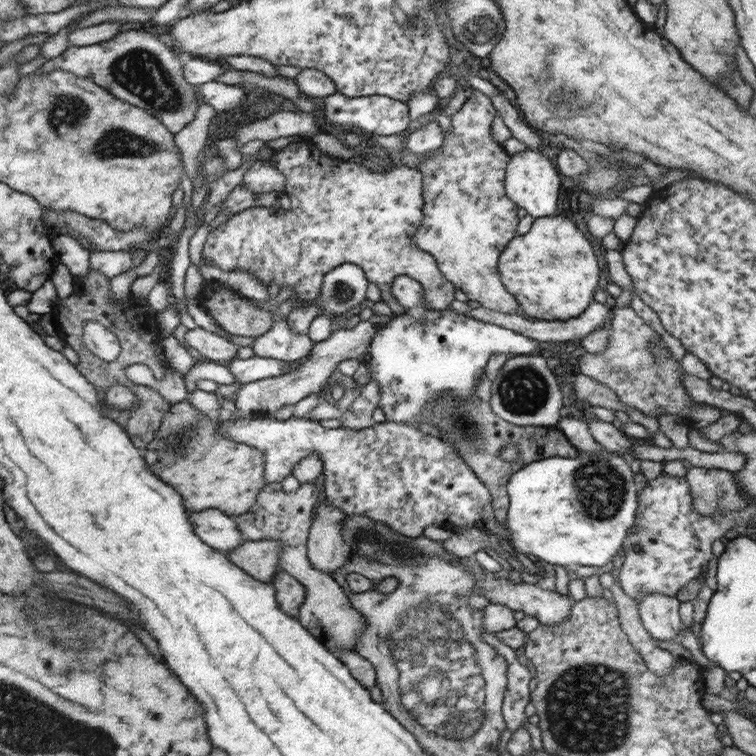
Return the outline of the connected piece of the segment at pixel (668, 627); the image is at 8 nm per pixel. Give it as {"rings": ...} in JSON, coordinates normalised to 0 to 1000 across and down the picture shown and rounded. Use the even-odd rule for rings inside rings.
{"rings":[[[856,784],[841,794],[848,825],[868,848],[893,847],[903,828],[896,812],[898,798],[893,790],[869,784]]]}

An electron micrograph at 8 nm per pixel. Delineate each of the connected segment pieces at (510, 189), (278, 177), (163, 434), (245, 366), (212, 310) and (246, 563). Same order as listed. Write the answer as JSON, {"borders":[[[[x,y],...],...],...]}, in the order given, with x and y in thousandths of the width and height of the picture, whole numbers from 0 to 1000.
{"borders":[[[[696,197],[673,205],[672,222],[667,228],[667,253],[684,270],[685,275],[694,278],[698,286],[704,288],[716,288],[716,286],[729,286],[734,278],[737,267],[737,254],[739,254],[739,233],[731,222],[731,217],[718,209],[713,200]]],[[[337,212],[332,221],[324,225],[316,246],[329,249],[335,257],[372,253],[377,245],[377,233],[361,218],[345,212]]],[[[292,542],[292,548],[284,554],[278,554],[276,549],[269,544],[263,548],[271,550],[269,553],[271,558],[266,558],[266,561],[245,563],[245,566],[234,566],[234,569],[210,569],[210,574],[201,582],[192,603],[197,608],[196,615],[202,619],[202,624],[208,624],[208,630],[218,630],[218,635],[224,635],[221,640],[234,640],[234,648],[245,656],[247,667],[255,669],[253,676],[266,677],[271,675],[271,669],[276,669],[276,672],[287,672],[304,684],[323,680],[336,669],[341,651],[353,647],[349,603],[337,591],[307,583],[288,573],[291,561],[296,561],[302,556],[313,556],[319,552],[317,546]]],[[[336,470],[324,475],[312,472],[307,479],[300,480],[299,485],[317,509],[374,495],[370,476],[343,474]]],[[[270,373],[262,396],[292,435],[311,444],[340,447],[356,437],[356,413],[337,407],[332,396],[288,373]]],[[[323,714],[298,734],[331,763],[356,771],[368,753],[370,728],[370,717],[365,714]]]]}

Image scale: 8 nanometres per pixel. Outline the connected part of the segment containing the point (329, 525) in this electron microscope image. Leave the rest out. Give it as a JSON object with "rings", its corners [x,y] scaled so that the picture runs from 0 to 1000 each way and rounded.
{"rings":[[[433,659],[418,667],[405,714],[405,734],[415,753],[438,759],[459,743],[464,728],[451,706],[455,683]]]}

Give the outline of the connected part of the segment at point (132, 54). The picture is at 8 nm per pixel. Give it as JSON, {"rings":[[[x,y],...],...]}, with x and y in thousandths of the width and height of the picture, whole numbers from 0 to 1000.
{"rings":[[[192,40],[163,41],[152,50],[118,61],[98,61],[57,87],[57,95],[87,93],[118,103],[155,130],[190,143],[231,177],[253,164],[262,149],[261,119],[245,101],[246,75]]]}

